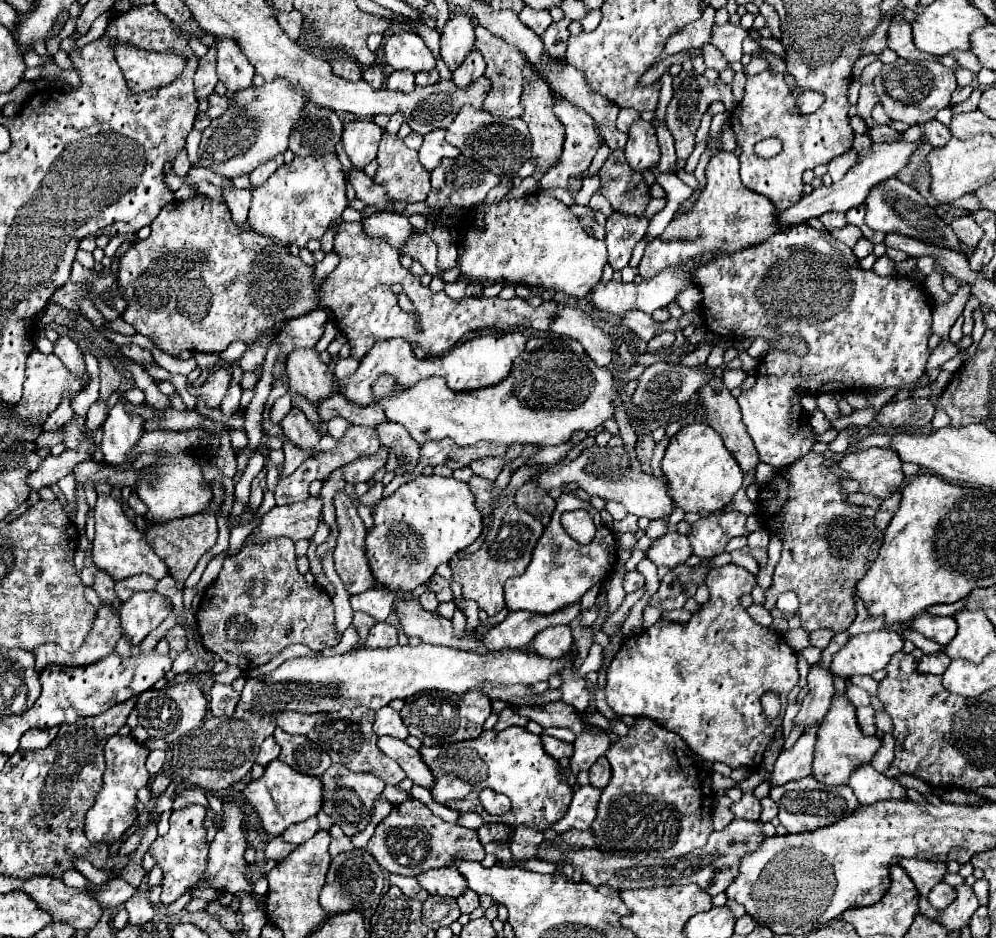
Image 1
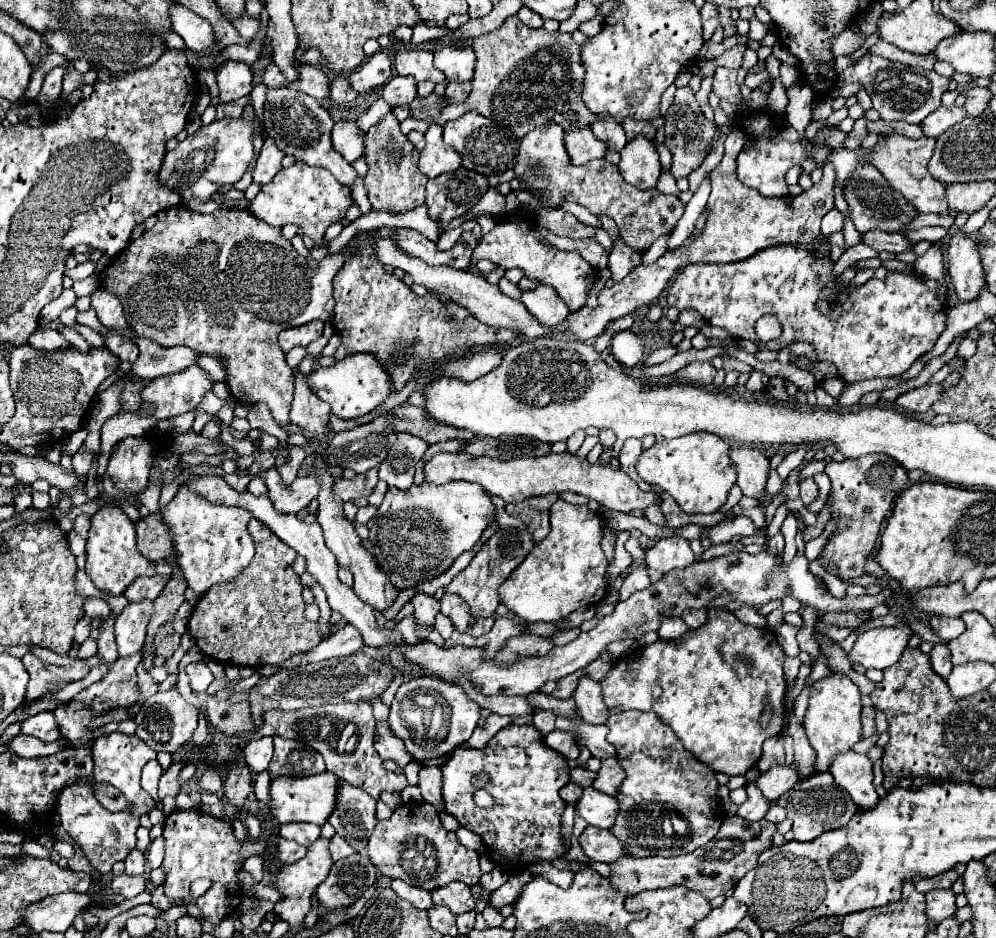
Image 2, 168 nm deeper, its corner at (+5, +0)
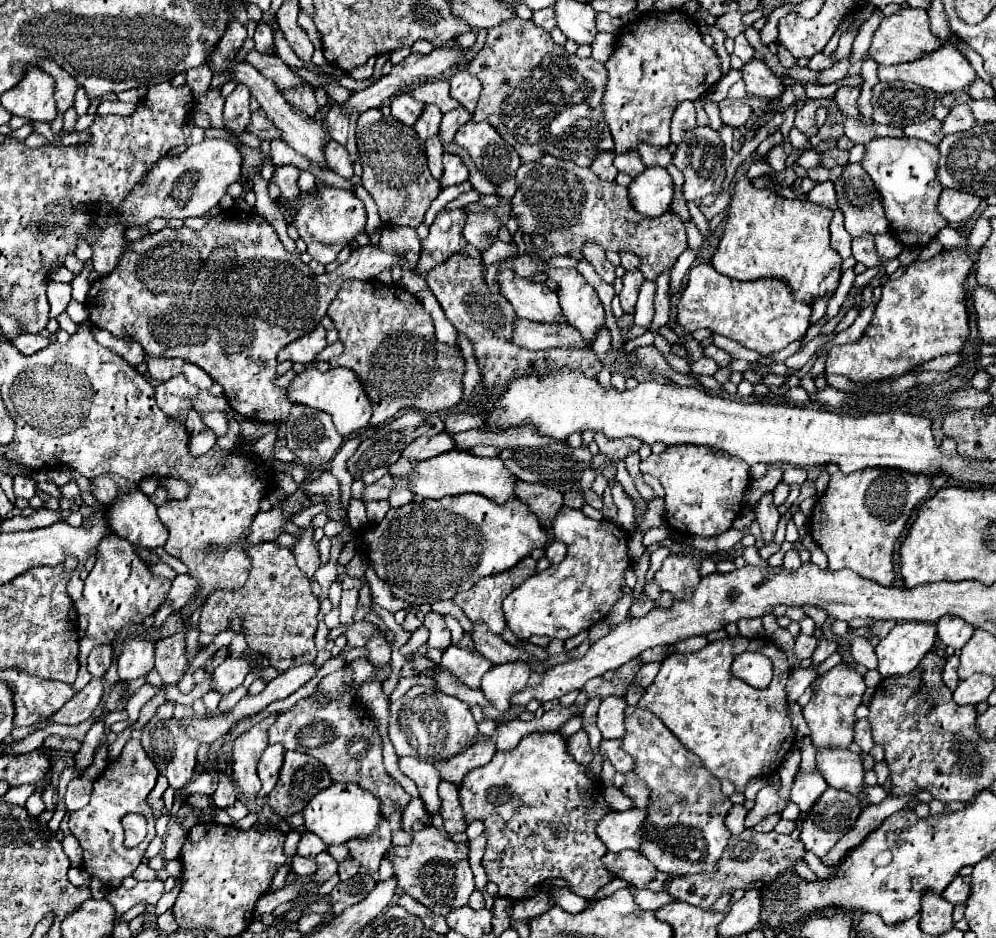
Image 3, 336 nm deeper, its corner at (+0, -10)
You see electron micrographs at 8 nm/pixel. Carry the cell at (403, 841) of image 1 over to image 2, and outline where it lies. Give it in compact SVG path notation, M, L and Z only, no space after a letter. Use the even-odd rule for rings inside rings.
M401 804L389 820L381 820L369 838L367 854L373 866L389 878L401 878L409 886L423 888L427 892L437 890L453 880L469 886L481 878L479 854L459 844L455 832L441 826L437 808L431 804Z

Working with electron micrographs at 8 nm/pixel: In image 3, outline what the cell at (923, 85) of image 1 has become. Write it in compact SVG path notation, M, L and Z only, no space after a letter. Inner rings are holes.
M878 82L872 88L874 122L906 128L914 122L926 122L934 116L936 92L904 82Z

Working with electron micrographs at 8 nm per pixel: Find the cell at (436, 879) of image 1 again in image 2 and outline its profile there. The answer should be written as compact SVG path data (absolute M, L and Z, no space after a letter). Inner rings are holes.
M451 882L443 888L437 888L431 892L435 906L447 906L453 916L469 912L475 908L475 898L471 894L471 888L463 882Z

